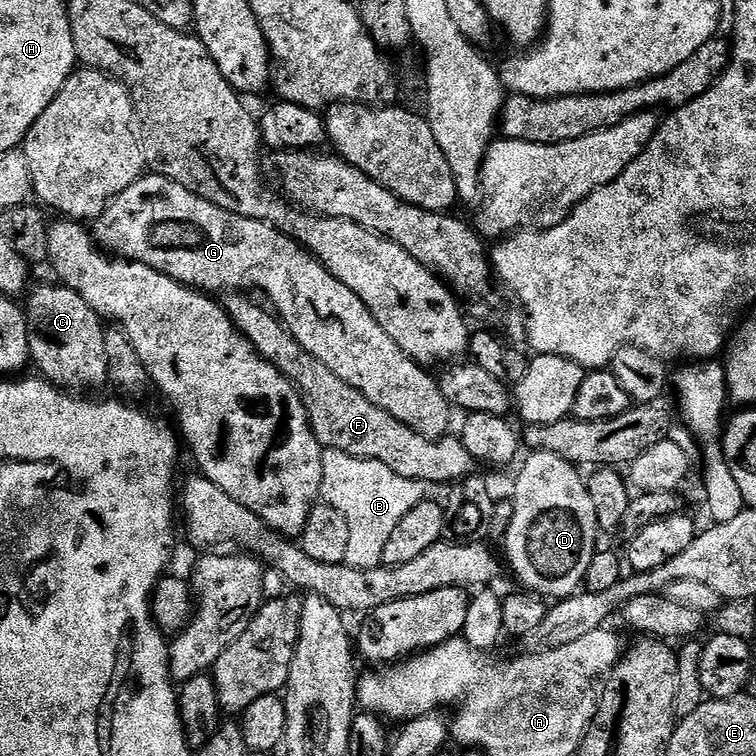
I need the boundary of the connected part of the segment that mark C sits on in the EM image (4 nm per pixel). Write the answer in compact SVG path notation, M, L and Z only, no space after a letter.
M59 282L40 284L27 293L28 355L43 379L68 390L100 388L108 384L106 327L86 298Z

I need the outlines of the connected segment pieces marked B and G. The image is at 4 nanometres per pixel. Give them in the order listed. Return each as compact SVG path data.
M324 448L320 495L323 503L334 506L334 510L346 518L346 526L350 526L350 542L344 563L351 568L370 570L384 564L386 542L390 542L394 526L398 526L398 522L402 522L402 518L406 518L414 506L426 499L424 491L426 485L423 480L402 478L402 474L394 474L394 470L382 462Z
M145 174L108 203L99 218L91 221L90 231L93 241L103 251L117 258L142 262L190 288L208 294L224 294L229 290L265 292L269 300L267 303L291 330L292 337L307 352L314 354L314 358L334 370L342 382L354 386L354 390L370 398L374 406L386 410L386 414L418 430L418 434L426 438L438 440L441 436L449 435L448 423L452 420L453 409L442 394L439 379L431 376L427 367L417 364L400 349L398 342L394 342L394 338L390 338L390 334L378 326L374 314L370 314L362 298L358 298L350 286L342 286L342 282L327 272L308 249L296 243L291 236L278 231L273 224L265 220L251 220L231 210L222 210L214 206L214 202L202 198L199 192L191 192L168 176Z

